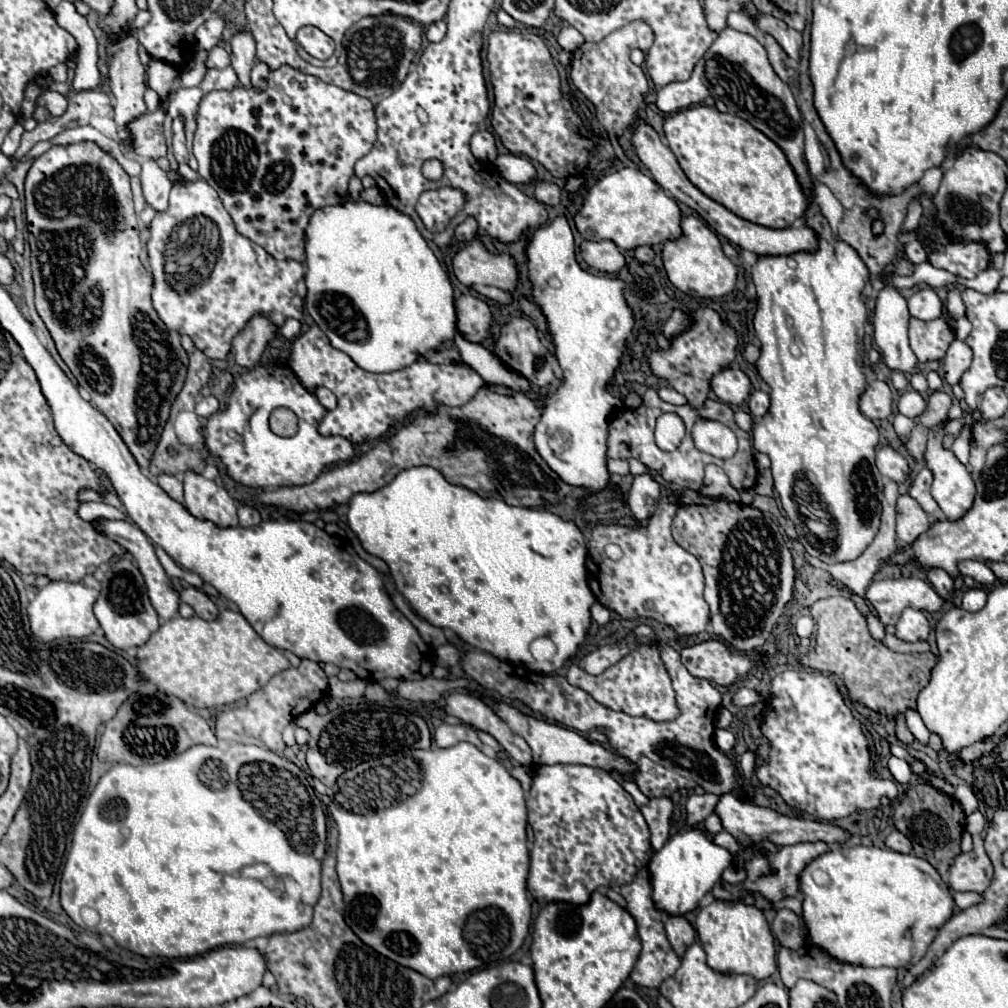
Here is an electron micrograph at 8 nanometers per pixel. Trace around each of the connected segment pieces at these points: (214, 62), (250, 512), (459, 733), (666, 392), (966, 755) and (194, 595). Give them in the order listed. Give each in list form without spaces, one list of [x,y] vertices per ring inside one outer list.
[[[216,45],[216,47],[212,47],[212,49],[210,49],[206,65],[208,65],[210,69],[212,69],[212,67],[214,67],[214,69],[222,69],[222,67],[228,67],[228,65],[230,65],[230,55],[226,53],[226,49],[224,49],[224,47]]]
[[[240,505],[238,507],[238,517],[240,517],[240,525],[242,527],[254,527],[254,523],[260,523],[258,509],[248,507],[248,505]]]
[[[442,723],[440,727],[436,727],[434,731],[434,741],[438,747],[452,747],[460,741],[468,741],[468,743],[474,743],[476,747],[480,747],[482,751],[486,753],[492,753],[480,739],[478,739],[478,733],[468,727],[468,725],[448,725],[448,723]]]
[[[660,387],[660,389],[658,389],[658,395],[660,395],[662,401],[668,401],[668,403],[672,403],[672,405],[682,405],[682,403],[686,403],[686,397],[680,395],[680,393],[678,393],[676,389],[672,389],[672,387]]]
[[[998,735],[996,737],[992,737],[992,739],[988,739],[988,741],[980,741],[980,743],[974,743],[974,745],[970,745],[970,747],[966,747],[966,749],[962,749],[960,751],[960,757],[962,757],[962,761],[974,761],[974,759],[978,759],[978,757],[982,757],[982,755],[990,755],[992,753],[992,749],[996,747],[996,743],[998,743]]]
[[[196,587],[182,589],[180,601],[188,603],[196,611],[196,615],[202,617],[202,619],[206,619],[206,621],[214,621],[218,617],[218,607],[214,605],[214,601],[204,591],[200,591]]]

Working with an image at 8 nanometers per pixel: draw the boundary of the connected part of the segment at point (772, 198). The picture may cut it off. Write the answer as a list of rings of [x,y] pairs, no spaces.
[[[696,105],[684,111],[676,111],[674,115],[668,115],[664,119],[664,135],[666,135],[668,147],[676,155],[690,183],[694,183],[704,195],[724,205],[738,217],[764,225],[764,227],[778,227],[778,229],[788,227],[790,223],[802,219],[808,199],[802,187],[798,187],[798,179],[786,155],[774,141],[770,141],[766,135],[762,135],[758,129],[754,129],[744,119],[730,115],[730,113],[720,113],[716,107]]]

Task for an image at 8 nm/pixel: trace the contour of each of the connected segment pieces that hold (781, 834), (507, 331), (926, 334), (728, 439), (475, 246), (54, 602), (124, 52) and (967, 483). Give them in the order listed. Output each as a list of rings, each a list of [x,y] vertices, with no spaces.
[[[722,795],[718,805],[714,807],[714,813],[720,817],[724,831],[728,831],[738,843],[762,843],[762,841],[772,841],[776,845],[794,845],[802,841],[824,841],[824,843],[844,843],[850,833],[840,829],[838,825],[830,823],[820,823],[812,819],[794,819],[794,817],[784,817],[778,815],[772,809],[758,807],[754,803],[742,801],[736,795]]]
[[[516,317],[500,331],[496,345],[512,357],[512,367],[530,383],[546,387],[556,379],[556,357],[542,345],[530,319]]]
[[[946,317],[934,321],[910,321],[910,347],[920,363],[944,359],[949,345],[955,340]]]
[[[699,420],[694,425],[691,436],[696,449],[712,457],[728,459],[738,449],[735,434],[717,421]]]
[[[466,217],[466,221],[462,225],[456,227],[456,239],[458,241],[468,241],[468,245],[456,253],[454,257],[454,273],[458,277],[458,281],[470,289],[474,289],[476,293],[492,299],[492,301],[498,301],[498,303],[512,303],[512,291],[514,287],[518,285],[518,267],[516,267],[516,261],[512,255],[508,253],[500,253],[500,255],[492,255],[484,249],[484,245],[472,235],[472,219]]]
[[[86,575],[78,583],[70,581],[50,581],[46,587],[38,591],[34,601],[28,605],[28,615],[30,615],[30,629],[32,633],[42,641],[54,641],[60,637],[76,637],[84,639],[92,635],[98,629],[98,619],[94,617],[92,605],[94,599],[98,597],[100,583],[96,581],[94,575]]]
[[[126,35],[126,39],[120,39],[118,43],[106,45],[108,53],[108,71],[110,71],[110,87],[114,93],[114,121],[118,123],[118,139],[128,145],[130,133],[126,131],[126,123],[130,119],[146,113],[144,105],[144,91],[146,91],[146,67],[140,63],[138,57],[138,39],[134,35]]]
[[[938,423],[938,425],[930,427],[928,447],[924,451],[926,469],[930,469],[932,475],[934,475],[934,481],[932,481],[930,491],[932,491],[932,497],[936,499],[936,503],[940,505],[940,509],[944,511],[946,519],[960,519],[972,507],[976,489],[974,489],[974,481],[972,481],[966,465],[962,465],[958,461],[958,457],[952,453],[952,449],[946,449],[942,445],[942,437],[944,437],[944,423]]]

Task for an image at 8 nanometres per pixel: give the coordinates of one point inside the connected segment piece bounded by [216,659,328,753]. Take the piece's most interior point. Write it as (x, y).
(288, 694)

